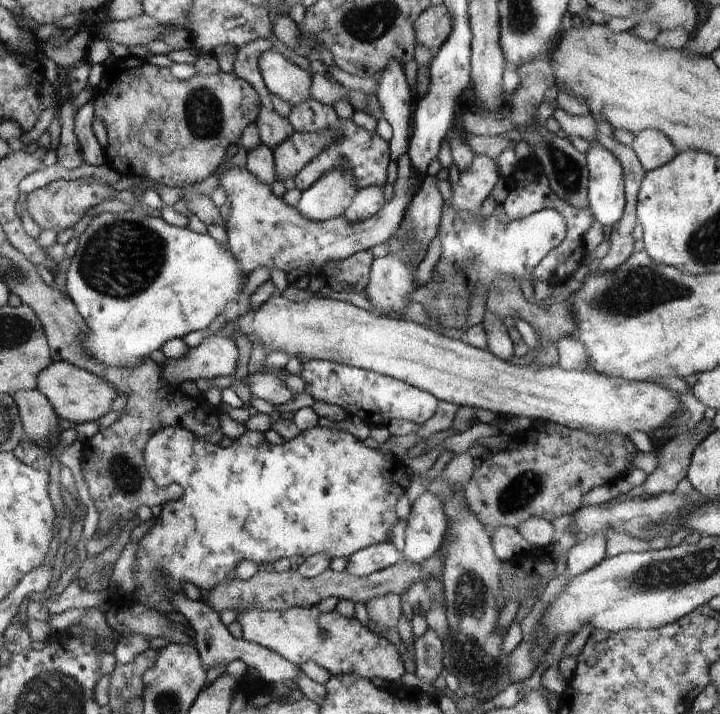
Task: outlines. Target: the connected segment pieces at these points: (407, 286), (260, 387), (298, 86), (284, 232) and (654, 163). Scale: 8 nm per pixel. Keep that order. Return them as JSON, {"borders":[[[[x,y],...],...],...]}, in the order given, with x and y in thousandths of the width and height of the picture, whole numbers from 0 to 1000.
{"borders":[[[[538,356],[521,360],[515,374],[507,416],[521,429],[524,437],[535,444],[539,444],[539,437],[528,437],[528,431],[544,431],[550,437],[558,434],[567,426],[564,415],[578,403],[575,401],[578,373],[567,373],[558,367],[572,364],[556,364],[556,359]]],[[[367,518],[346,527],[344,542],[350,553],[386,569],[403,563],[410,553],[389,528]]],[[[379,69],[364,73],[357,85],[361,104],[376,133],[386,134],[403,148],[414,148],[432,137],[432,105],[417,92]]],[[[565,214],[551,224],[553,249],[547,262],[547,277],[519,303],[496,314],[486,314],[476,301],[465,307],[444,310],[428,308],[411,290],[394,283],[378,269],[376,261],[367,258],[358,246],[342,234],[319,230],[301,241],[306,263],[314,272],[318,304],[313,310],[317,331],[317,347],[332,361],[339,381],[356,375],[385,377],[400,382],[400,377],[417,377],[424,382],[432,375],[446,377],[453,368],[482,363],[496,353],[511,350],[531,342],[556,322],[561,294],[572,280],[579,265],[586,262],[586,252],[572,238],[572,228]]],[[[911,181],[888,183],[875,204],[897,241],[922,232],[940,216],[939,206],[935,199],[931,199],[931,193]]]]}

